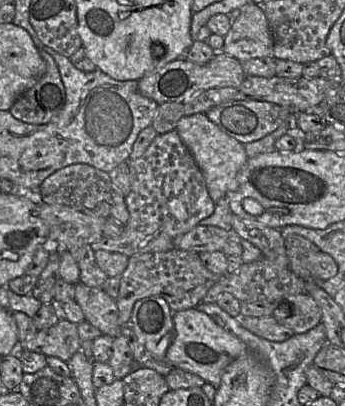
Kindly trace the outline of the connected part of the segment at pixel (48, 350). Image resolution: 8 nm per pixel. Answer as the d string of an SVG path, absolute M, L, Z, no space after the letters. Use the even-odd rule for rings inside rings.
M63 318L54 326L39 330L27 342L21 342L22 349L53 356L69 361L81 348L77 324Z

